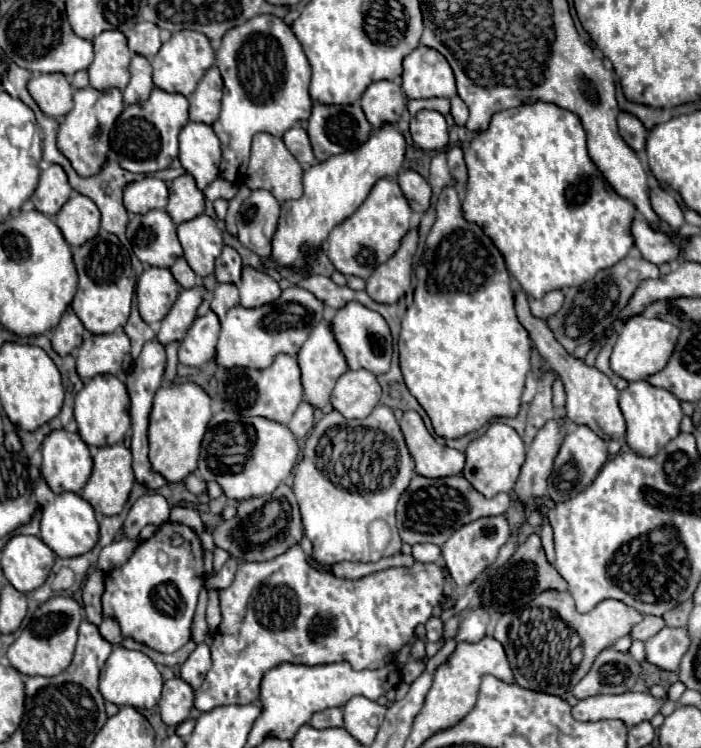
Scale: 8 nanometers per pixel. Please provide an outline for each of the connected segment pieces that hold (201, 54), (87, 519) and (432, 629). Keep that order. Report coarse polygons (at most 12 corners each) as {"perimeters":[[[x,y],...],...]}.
{"perimeters":[[[177,31],[153,57],[153,83],[189,97],[215,53]],[[77,493],[41,509],[40,535],[59,557],[93,549],[99,525]],[[429,619],[425,623],[427,639],[437,641],[443,635],[443,621]]]}

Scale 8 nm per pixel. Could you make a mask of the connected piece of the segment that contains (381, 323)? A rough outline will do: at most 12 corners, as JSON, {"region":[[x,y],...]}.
{"region":[[361,303],[333,315],[349,369],[385,373],[393,341],[385,319]]}

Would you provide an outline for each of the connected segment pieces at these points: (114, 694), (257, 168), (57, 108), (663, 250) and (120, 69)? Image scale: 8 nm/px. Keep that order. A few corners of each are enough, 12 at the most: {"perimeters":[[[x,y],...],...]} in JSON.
{"perimeters":[[[113,647],[99,691],[105,701],[153,709],[163,679],[141,651]],[[257,133],[245,185],[279,203],[303,195],[283,139]],[[61,73],[35,75],[29,93],[47,117],[71,111],[73,87]],[[635,215],[631,237],[643,259],[661,265],[679,257],[679,239]],[[121,31],[93,39],[91,87],[123,91],[131,51]]]}

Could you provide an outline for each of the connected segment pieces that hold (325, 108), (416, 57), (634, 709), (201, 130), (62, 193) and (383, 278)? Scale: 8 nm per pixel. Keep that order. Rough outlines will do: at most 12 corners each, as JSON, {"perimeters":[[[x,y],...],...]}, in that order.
{"perimeters":[[[315,103],[307,127],[317,161],[355,151],[373,127],[359,103]],[[425,45],[403,59],[409,99],[455,97],[447,59]],[[651,693],[595,695],[573,707],[579,721],[649,721],[667,699]],[[189,121],[179,161],[203,191],[219,173],[215,131]],[[59,165],[41,171],[31,195],[37,211],[53,217],[71,197]],[[417,229],[367,279],[377,303],[397,303],[411,287]]]}

